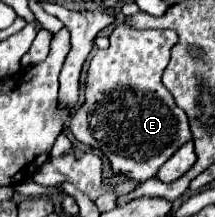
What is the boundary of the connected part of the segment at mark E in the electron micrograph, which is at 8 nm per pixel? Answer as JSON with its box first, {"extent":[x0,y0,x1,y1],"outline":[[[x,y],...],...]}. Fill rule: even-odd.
{"extent":[69,24,191,182],"outline":[[[119,24],[111,36],[111,46],[107,50],[97,50],[91,58],[87,80],[85,80],[85,102],[73,112],[69,120],[69,130],[77,142],[101,150],[115,174],[127,176],[127,180],[145,182],[157,174],[157,170],[183,146],[191,140],[191,130],[187,114],[175,104],[171,92],[163,86],[161,76],[169,64],[171,48],[177,42],[177,34],[169,30],[135,30],[127,24]]]}

